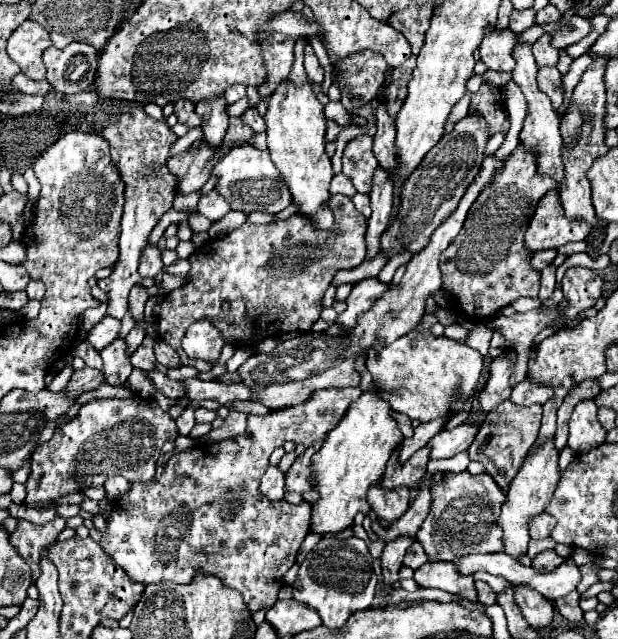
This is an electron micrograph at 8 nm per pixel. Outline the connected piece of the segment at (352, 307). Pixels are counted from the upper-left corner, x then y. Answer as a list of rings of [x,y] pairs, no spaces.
[[[376,276],[374,278],[364,278],[360,280],[354,288],[352,294],[348,296],[346,312],[336,318],[336,324],[340,324],[344,330],[346,326],[354,326],[354,320],[358,314],[366,312],[390,286],[386,282],[380,282]]]

